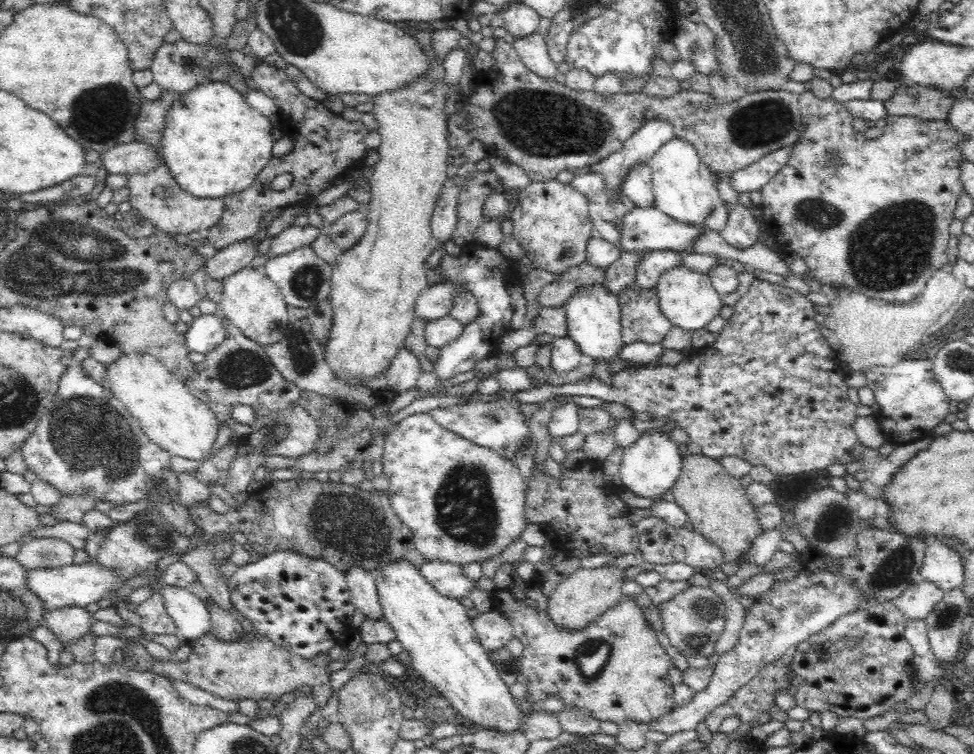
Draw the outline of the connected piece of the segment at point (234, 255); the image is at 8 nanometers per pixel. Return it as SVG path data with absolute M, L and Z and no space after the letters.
M251 238L236 240L230 246L218 250L216 255L207 260L206 277L221 282L222 279L239 272L251 264L251 261L259 254L258 242Z

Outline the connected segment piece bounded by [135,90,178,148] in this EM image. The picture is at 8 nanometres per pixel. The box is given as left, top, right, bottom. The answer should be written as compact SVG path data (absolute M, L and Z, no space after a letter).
M163 90L160 99L146 100L146 102L142 103L135 124L136 141L147 142L151 146L158 148L163 137L167 112L170 106L172 106L172 102L177 98L178 96L174 95L174 93Z

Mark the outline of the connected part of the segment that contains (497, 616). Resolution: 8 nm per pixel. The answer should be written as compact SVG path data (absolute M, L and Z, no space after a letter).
M495 609L480 613L471 619L471 623L486 654L506 648L506 644L514 638L510 621Z

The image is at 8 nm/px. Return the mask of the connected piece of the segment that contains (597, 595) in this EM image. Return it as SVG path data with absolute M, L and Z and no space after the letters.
M611 562L593 568L580 566L571 575L562 579L551 592L546 609L554 624L566 630L582 630L588 622L592 622L602 612L612 608L623 596L622 585L626 581L625 570L626 568L611 564Z

